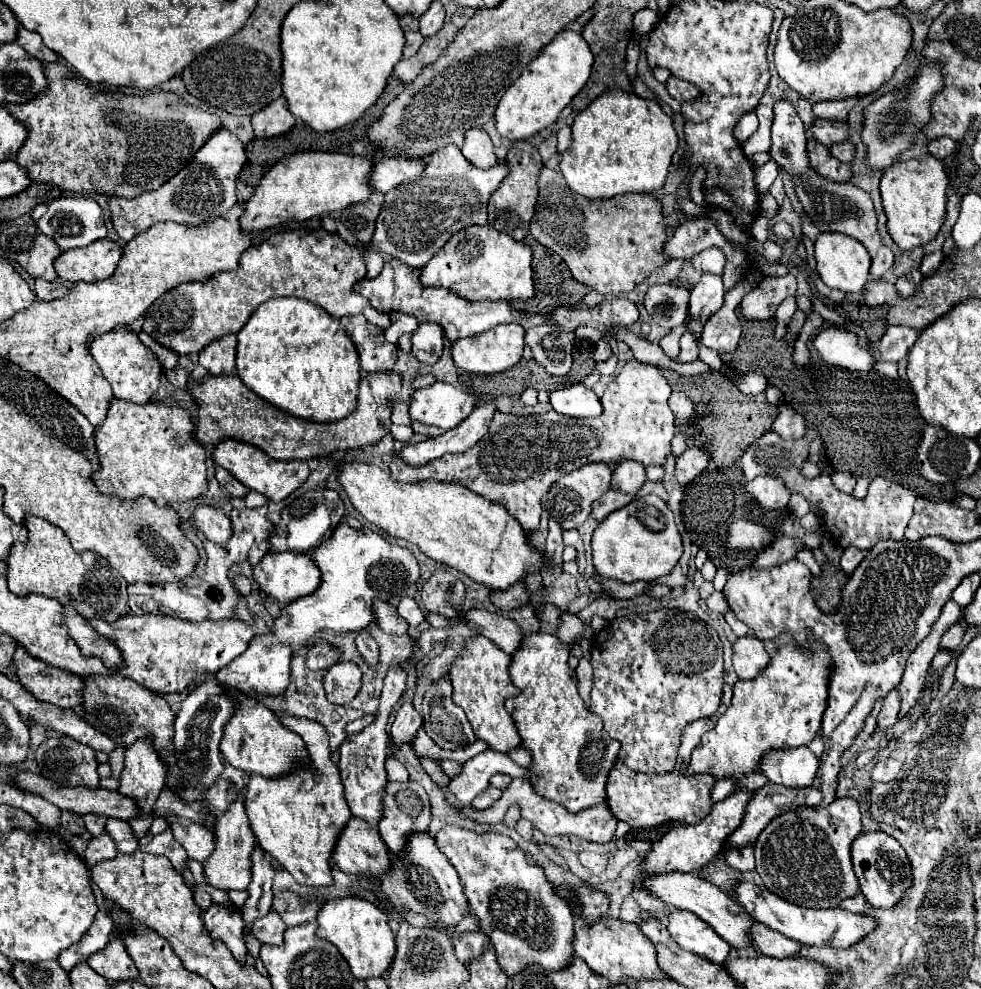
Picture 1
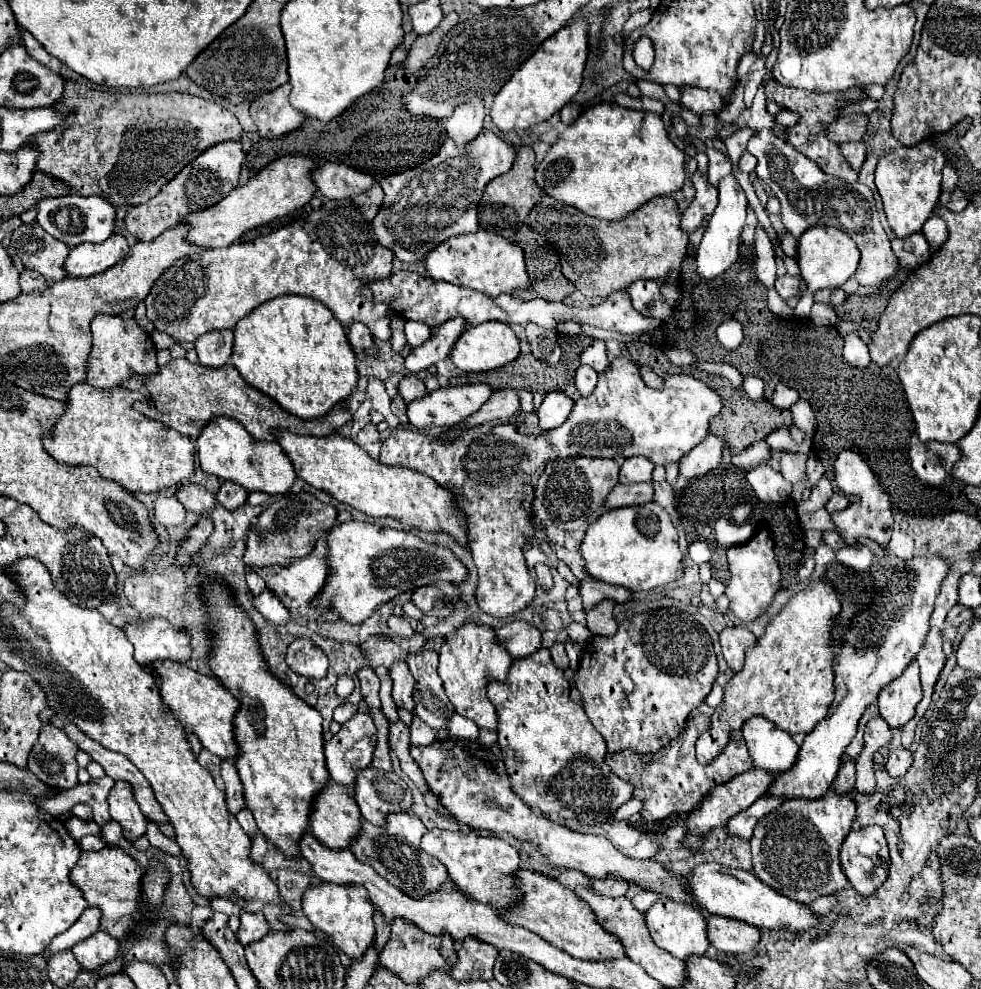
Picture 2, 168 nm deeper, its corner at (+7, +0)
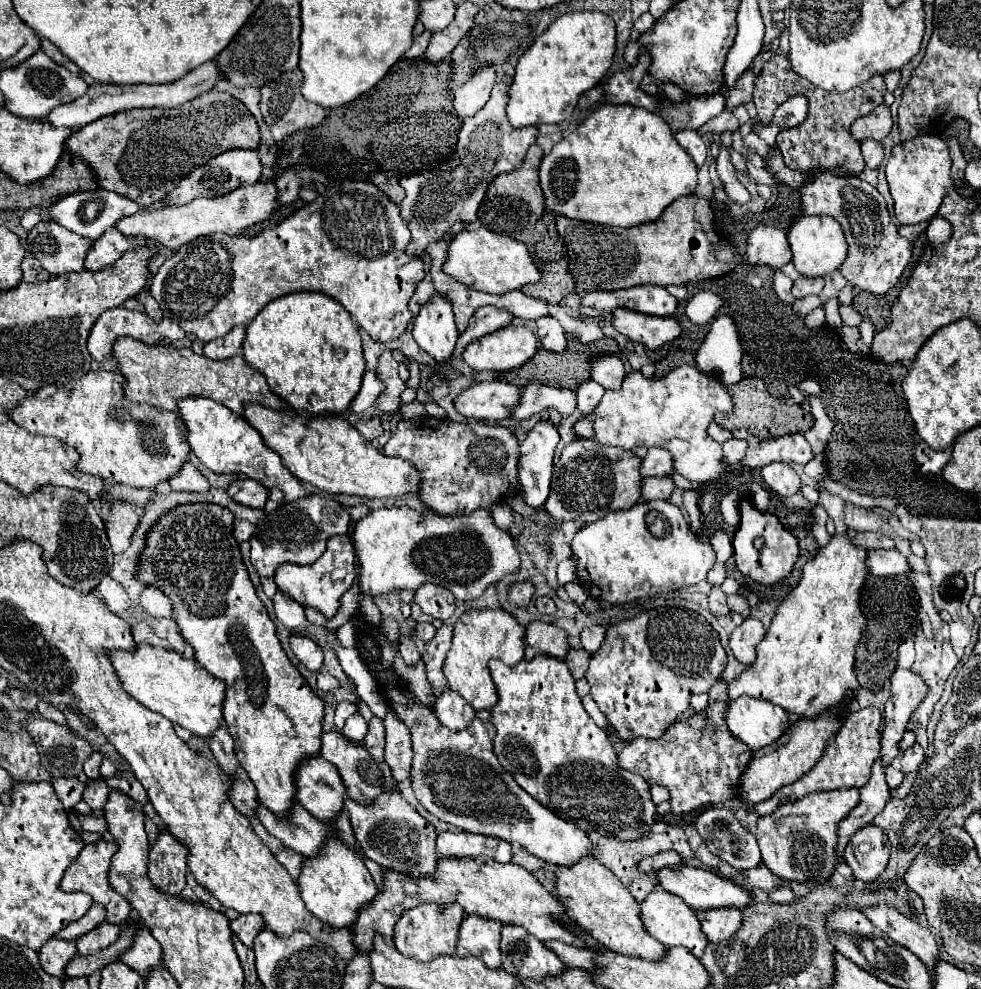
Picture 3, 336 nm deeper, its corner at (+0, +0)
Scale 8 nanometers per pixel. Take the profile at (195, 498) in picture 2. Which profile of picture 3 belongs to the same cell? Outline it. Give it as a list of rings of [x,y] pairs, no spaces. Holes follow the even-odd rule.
[[[185,461],[181,471],[173,479],[169,479],[169,485],[175,491],[199,491],[199,493],[205,493],[209,489],[209,481],[189,461]]]

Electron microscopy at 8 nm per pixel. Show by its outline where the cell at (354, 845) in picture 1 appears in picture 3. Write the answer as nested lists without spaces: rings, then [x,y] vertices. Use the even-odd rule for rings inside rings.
[[[321,755],[309,757],[297,767],[297,801],[317,819],[327,821],[343,809],[345,787],[337,769]]]

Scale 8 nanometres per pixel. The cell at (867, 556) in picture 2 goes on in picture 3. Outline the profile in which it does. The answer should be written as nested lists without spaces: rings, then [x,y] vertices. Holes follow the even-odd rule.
[[[877,549],[877,551],[869,551],[867,557],[867,565],[871,569],[873,575],[877,577],[885,577],[885,575],[903,575],[911,569],[907,557],[903,553],[899,553],[897,549]]]

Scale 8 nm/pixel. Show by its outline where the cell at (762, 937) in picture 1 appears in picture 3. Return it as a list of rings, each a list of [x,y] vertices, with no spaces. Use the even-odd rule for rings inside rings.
[[[733,907],[713,909],[713,911],[695,911],[701,931],[711,943],[721,943],[729,939],[741,927],[741,911]]]

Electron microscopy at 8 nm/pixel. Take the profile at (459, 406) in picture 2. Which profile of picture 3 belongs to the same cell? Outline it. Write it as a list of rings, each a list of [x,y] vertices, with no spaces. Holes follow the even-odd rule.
[[[475,383],[465,389],[457,399],[455,407],[461,415],[473,417],[479,421],[503,421],[513,413],[513,405],[521,401],[521,389],[505,383]]]

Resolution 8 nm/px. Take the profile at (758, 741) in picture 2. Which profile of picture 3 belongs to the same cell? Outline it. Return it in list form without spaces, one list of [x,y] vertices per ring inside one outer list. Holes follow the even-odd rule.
[[[739,697],[727,701],[725,721],[729,731],[751,751],[777,741],[789,727],[785,709],[757,697]]]

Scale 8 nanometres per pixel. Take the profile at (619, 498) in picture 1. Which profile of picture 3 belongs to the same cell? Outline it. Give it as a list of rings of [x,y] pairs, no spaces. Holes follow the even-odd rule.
[[[671,475],[667,477],[647,477],[643,481],[643,491],[641,497],[645,501],[653,501],[653,499],[669,499],[671,493],[675,489],[675,483],[671,479]]]

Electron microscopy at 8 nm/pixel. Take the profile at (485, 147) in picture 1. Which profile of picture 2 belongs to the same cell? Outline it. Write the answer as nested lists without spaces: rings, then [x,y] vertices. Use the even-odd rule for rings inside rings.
[[[472,99],[470,103],[458,105],[452,117],[446,121],[446,133],[458,147],[472,143],[484,127],[484,103],[482,99]]]

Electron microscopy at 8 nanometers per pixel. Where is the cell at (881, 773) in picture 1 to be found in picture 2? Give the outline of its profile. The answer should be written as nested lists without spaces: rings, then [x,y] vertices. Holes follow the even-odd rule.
[[[896,749],[890,757],[888,757],[888,761],[886,761],[886,771],[892,775],[892,777],[900,777],[900,775],[904,775],[906,773],[906,769],[910,767],[910,763],[912,763],[912,753],[910,751],[906,751],[906,749]]]

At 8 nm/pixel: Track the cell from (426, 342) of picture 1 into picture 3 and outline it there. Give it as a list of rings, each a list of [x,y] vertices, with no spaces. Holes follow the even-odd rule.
[[[481,307],[475,311],[475,315],[471,317],[465,333],[459,335],[453,357],[459,357],[463,353],[463,349],[471,343],[481,339],[483,335],[489,335],[501,327],[507,327],[513,321],[513,315],[505,309],[497,309],[497,307]]]

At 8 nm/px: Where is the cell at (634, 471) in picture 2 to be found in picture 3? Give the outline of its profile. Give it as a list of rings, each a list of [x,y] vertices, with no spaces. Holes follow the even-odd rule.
[[[653,447],[647,451],[647,457],[641,465],[641,475],[643,477],[663,477],[669,475],[673,471],[673,457],[669,455],[669,451],[665,451],[663,447]]]

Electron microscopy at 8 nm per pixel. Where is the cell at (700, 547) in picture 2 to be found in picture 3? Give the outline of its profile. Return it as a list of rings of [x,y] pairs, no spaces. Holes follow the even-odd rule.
[[[717,531],[711,539],[713,543],[713,549],[717,553],[717,561],[719,563],[725,563],[731,555],[733,555],[733,545],[731,545],[731,538],[727,537],[723,531]]]

